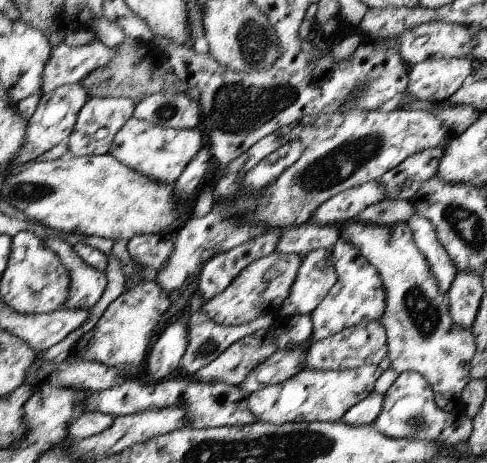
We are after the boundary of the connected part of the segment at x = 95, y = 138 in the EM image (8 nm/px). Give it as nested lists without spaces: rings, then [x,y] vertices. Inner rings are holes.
[[[89,97],[79,110],[67,147],[73,156],[100,156],[109,153],[115,134],[134,116],[136,104],[130,98]]]

